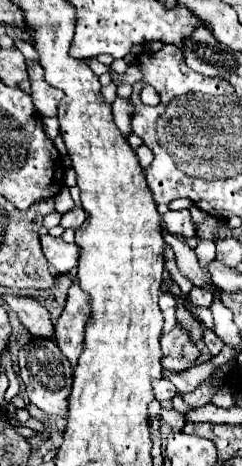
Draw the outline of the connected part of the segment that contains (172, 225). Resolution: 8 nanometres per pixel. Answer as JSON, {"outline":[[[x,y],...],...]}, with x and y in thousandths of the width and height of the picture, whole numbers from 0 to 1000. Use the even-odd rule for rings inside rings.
{"outline":[[[777,448],[694,453],[686,461],[669,461],[669,470],[686,474],[678,483],[702,491],[702,500],[719,500],[736,509],[760,509],[760,513],[810,509],[810,491],[802,491],[802,483],[785,474],[785,453]]]}

